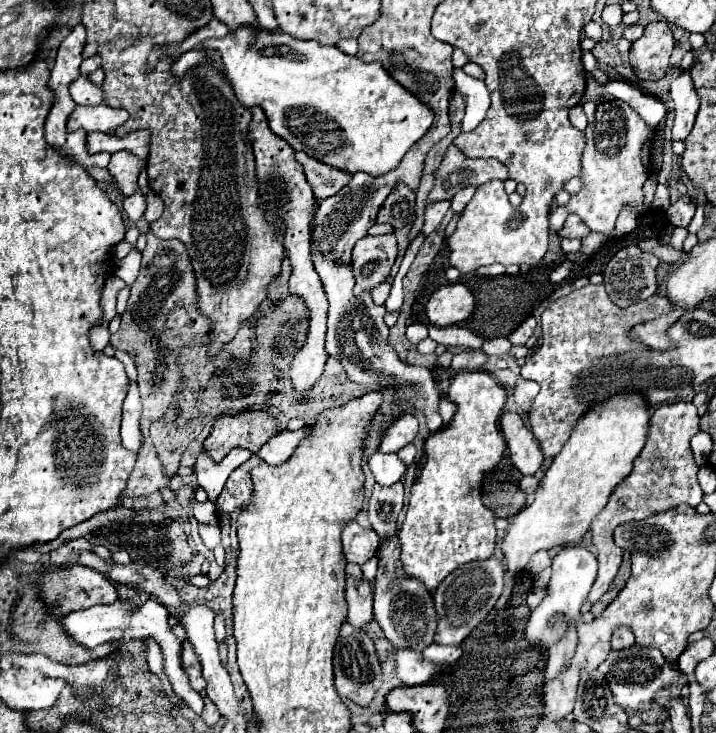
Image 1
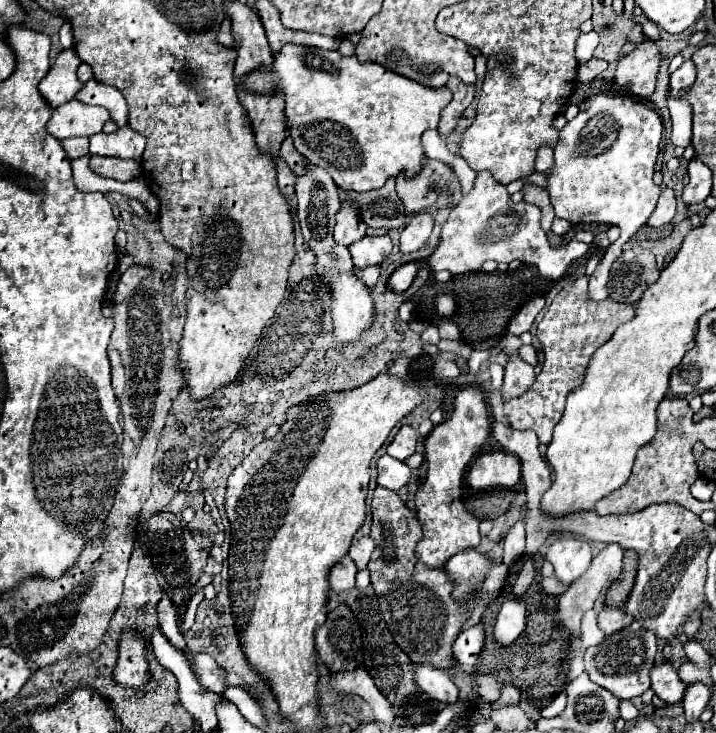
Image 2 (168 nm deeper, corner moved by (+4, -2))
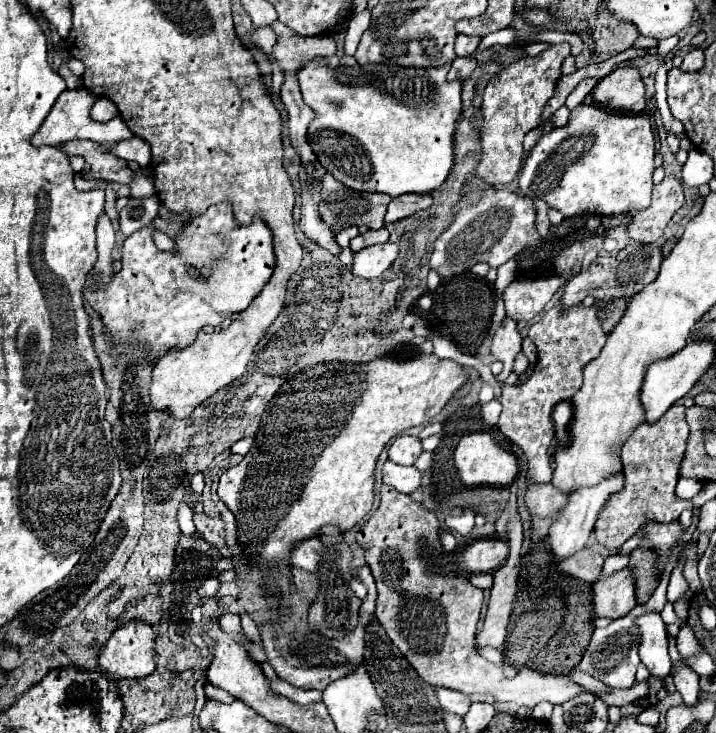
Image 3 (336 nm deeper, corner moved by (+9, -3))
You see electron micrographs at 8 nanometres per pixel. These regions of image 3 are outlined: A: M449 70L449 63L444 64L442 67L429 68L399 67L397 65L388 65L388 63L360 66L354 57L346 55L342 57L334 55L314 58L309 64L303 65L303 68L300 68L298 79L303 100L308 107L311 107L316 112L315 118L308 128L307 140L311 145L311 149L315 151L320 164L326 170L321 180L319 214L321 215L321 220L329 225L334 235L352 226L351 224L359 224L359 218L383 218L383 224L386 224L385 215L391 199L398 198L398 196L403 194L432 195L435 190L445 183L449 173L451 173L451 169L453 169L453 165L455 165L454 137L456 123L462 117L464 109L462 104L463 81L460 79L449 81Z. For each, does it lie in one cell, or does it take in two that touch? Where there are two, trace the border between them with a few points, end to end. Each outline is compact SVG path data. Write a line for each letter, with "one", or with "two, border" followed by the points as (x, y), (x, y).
A: two, border (326, 171), (348, 187), (357, 191), (386, 193), (391, 198)

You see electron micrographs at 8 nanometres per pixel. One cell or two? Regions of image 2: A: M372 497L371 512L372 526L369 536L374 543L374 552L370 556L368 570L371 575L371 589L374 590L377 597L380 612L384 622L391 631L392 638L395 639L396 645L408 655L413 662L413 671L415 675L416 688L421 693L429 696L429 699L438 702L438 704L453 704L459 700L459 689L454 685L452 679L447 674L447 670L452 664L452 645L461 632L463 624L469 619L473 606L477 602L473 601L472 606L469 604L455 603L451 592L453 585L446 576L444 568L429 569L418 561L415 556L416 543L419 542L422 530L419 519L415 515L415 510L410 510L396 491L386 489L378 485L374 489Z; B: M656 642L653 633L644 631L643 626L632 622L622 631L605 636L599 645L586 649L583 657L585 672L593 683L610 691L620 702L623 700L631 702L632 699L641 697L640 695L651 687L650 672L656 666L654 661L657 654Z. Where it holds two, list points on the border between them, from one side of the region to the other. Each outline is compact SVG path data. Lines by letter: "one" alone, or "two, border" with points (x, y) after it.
A: two, border (413, 664), (417, 662), (432, 664), (446, 670)
B: one

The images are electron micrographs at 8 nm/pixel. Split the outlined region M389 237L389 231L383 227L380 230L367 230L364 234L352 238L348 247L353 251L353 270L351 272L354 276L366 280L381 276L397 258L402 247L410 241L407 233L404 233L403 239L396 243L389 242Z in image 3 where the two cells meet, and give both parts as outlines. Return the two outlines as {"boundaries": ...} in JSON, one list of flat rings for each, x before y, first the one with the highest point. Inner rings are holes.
{"boundaries":[[[386,227,380,228,380,230,370,229,364,234,359,234,356,238,352,238,350,246,348,246,353,252,360,252,362,248,374,246,374,244,384,243,389,240,390,233]],[[404,233,403,239,396,243,387,241,362,248,360,252,352,252,353,270,351,270,351,272,354,276,366,280,381,276,381,274,385,272,385,269,397,258,398,252,400,252,402,247,409,241,409,235]]]}

